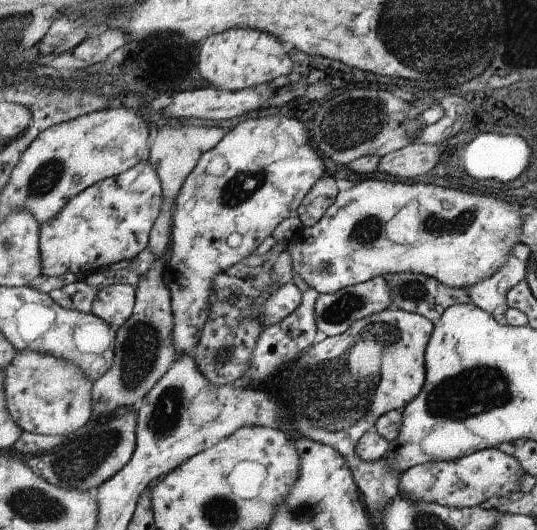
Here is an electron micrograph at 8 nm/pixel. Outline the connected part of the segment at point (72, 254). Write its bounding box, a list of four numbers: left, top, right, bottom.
[41,160,162,279]

